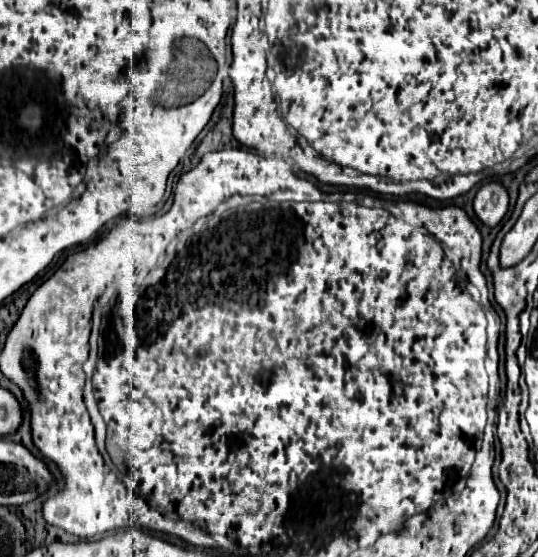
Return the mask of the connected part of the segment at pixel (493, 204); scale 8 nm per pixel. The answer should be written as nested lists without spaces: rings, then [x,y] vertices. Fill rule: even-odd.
[[[500,183],[482,185],[474,197],[474,213],[476,217],[488,225],[496,227],[508,211],[508,193]]]

